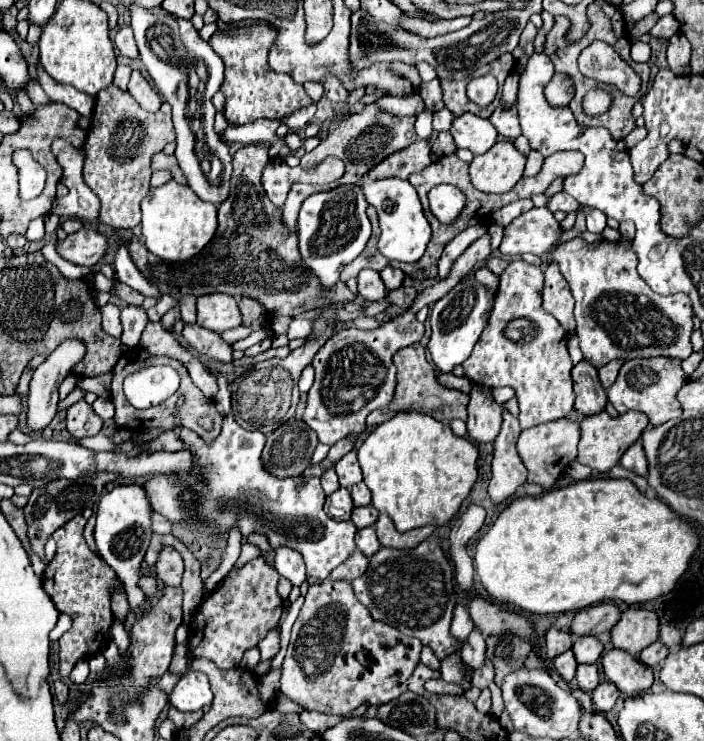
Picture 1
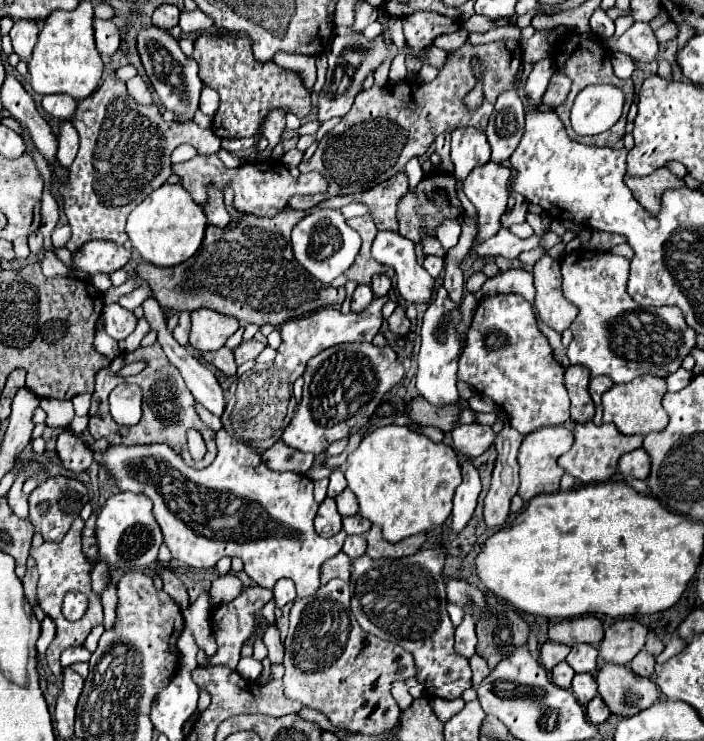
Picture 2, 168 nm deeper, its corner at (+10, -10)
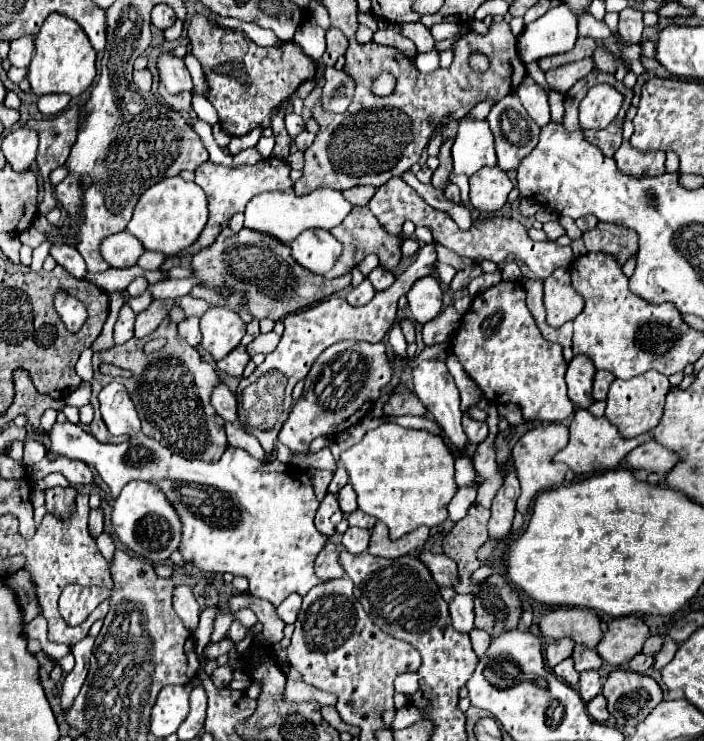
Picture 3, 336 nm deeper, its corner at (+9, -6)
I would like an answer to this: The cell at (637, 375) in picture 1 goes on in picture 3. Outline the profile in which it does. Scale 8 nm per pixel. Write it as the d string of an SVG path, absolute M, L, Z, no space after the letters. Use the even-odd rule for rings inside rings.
M649 371L643 375L637 375L633 379L615 379L611 383L611 389L607 393L607 409L605 417L619 429L623 437L637 437L641 433L651 431L651 427L657 427L663 415L665 395L669 391L671 383L665 375L659 375L657 371Z

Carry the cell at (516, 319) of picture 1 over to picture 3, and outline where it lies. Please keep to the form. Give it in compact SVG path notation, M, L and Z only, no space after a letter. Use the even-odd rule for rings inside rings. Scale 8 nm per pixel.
M501 281L477 295L463 315L459 331L451 341L451 351L459 357L467 375L477 383L487 401L495 405L515 403L521 407L525 421L563 421L573 413L573 405L567 397L565 371L567 361L563 359L563 347L543 339L531 311L525 305L525 289L517 281Z

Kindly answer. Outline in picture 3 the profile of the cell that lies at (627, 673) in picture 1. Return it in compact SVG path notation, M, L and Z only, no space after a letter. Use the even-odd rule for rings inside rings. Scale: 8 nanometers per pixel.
M615 669L603 683L607 709L617 725L631 725L645 719L663 699L661 687L647 675L629 669Z

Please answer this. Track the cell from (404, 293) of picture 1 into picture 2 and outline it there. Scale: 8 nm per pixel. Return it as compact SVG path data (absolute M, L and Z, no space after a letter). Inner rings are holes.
M398 305L396 311L390 315L388 319L388 325L390 325L390 331L398 337L406 337L408 331L410 331L410 319L404 315L404 305Z

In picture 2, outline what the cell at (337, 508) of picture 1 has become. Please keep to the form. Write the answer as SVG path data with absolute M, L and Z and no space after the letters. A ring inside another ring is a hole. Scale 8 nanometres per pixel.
M326 497L322 501L322 505L320 505L318 513L316 513L316 519L314 519L314 527L316 527L318 533L322 533L324 525L332 525L332 531L328 535L336 535L342 529L342 517L340 517L340 513L336 509L334 499L330 499L330 497Z

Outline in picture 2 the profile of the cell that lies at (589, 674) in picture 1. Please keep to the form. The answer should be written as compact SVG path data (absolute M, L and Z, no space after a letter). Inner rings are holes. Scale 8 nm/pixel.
M578 673L578 675L574 675L574 679L572 679L572 693L576 695L576 699L582 705L586 705L598 693L594 677L590 673Z

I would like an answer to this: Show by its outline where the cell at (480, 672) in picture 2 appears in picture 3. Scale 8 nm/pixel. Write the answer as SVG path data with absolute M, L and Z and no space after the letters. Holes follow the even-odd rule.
M473 629L469 633L469 637L471 637L471 643L473 643L473 651L481 659L487 653L487 633L485 631L479 631L479 629Z

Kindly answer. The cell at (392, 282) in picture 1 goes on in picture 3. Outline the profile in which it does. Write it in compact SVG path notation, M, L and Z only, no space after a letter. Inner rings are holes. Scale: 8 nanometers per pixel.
M377 267L377 269L371 271L371 275L369 275L367 279L369 279L371 285L375 287L375 291L385 291L385 289L389 289L389 287L393 285L395 275L393 275L391 271L385 271L383 267Z

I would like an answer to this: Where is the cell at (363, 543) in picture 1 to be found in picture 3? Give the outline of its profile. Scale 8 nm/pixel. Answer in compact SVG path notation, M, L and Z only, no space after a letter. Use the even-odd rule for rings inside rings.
M349 527L343 533L341 543L349 553L363 553L369 547L369 531L367 529L359 529L359 527Z

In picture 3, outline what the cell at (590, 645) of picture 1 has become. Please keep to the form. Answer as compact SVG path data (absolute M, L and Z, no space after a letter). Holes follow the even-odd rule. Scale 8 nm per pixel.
M575 645L571 657L575 661L575 669L577 671L599 669L603 665L603 659L599 657L599 653L595 649L589 649L589 647L583 647L583 645Z

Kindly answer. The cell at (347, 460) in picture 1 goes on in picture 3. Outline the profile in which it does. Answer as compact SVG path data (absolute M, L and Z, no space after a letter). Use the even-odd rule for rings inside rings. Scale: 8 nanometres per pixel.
M339 467L339 469L333 473L333 481L331 481L331 485L329 485L329 491L331 491L333 495L337 495L339 489L341 489L345 483L347 483L347 471L345 471L343 467Z

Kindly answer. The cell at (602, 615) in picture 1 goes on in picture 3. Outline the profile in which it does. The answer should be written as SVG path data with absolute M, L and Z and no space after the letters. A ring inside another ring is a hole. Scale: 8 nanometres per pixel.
M555 609L539 621L539 629L549 639L569 637L585 647L595 647L603 637L597 613L587 609Z

